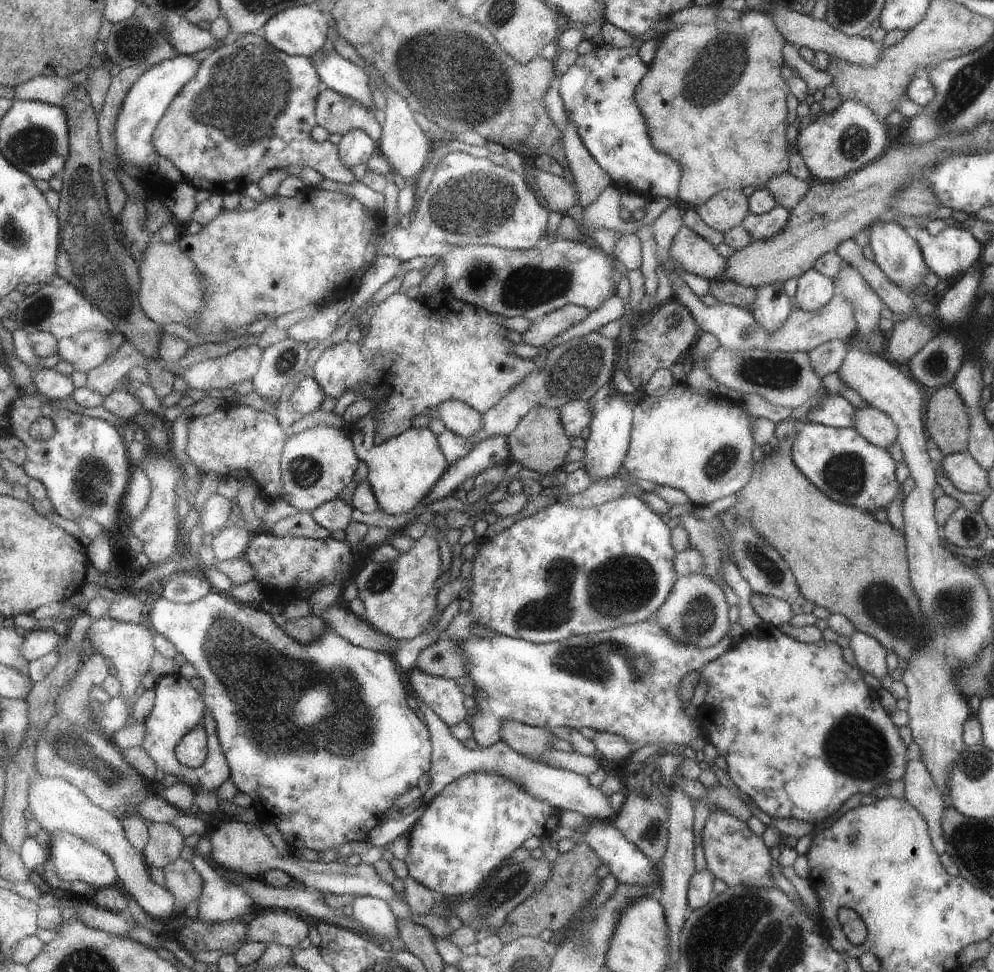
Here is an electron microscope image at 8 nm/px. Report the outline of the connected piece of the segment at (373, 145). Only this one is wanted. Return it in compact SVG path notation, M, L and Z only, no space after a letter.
M360 129L351 130L338 145L341 163L352 170L357 164L368 164L375 152L380 150L379 142Z

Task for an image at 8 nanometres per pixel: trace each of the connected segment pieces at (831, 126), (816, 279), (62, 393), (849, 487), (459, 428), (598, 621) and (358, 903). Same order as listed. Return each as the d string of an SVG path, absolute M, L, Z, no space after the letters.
M843 100L834 111L814 117L800 129L795 148L816 178L839 181L875 161L890 147L888 129L864 103Z
M812 268L798 277L794 305L803 311L815 311L822 308L834 294L834 282Z
M56 368L39 369L35 381L42 396L52 401L70 399L77 389L70 375Z
M806 423L795 436L791 446L791 459L796 468L804 473L817 489L836 502L856 507L866 513L875 514L878 508L888 508L898 494L899 483L894 474L897 464L891 452L868 442L856 429L824 426L820 423Z
M448 401L440 405L441 420L447 428L471 438L480 430L482 415L468 403L462 401Z
M624 495L620 498L599 502L598 506L587 509L577 509L569 507L558 502L549 505L537 513L525 519L518 520L503 532L496 534L493 538L485 538L479 544L479 551L472 560L473 563L473 586L471 587L470 610L473 621L484 627L490 628L492 632L515 639L524 639L531 643L553 643L568 637L580 636L583 634L595 633L602 630L610 630L630 623L644 622L650 619L664 604L672 586L678 578L674 570L673 558L675 550L670 544L670 532L672 523L668 522L662 516L654 514L642 502L640 497Z
M366 895L357 897L352 905L354 910L351 915L364 928L388 938L400 936L398 918L392 912L392 906L386 899Z

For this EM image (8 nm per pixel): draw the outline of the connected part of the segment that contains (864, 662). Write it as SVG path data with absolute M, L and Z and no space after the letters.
M856 631L845 643L853 650L853 660L860 670L872 674L880 681L886 674L890 674L890 669L886 665L887 650L879 640Z

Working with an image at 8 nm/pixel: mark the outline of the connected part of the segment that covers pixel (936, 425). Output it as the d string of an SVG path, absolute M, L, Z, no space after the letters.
M954 387L932 391L923 417L928 438L934 440L943 455L967 450L969 412Z

